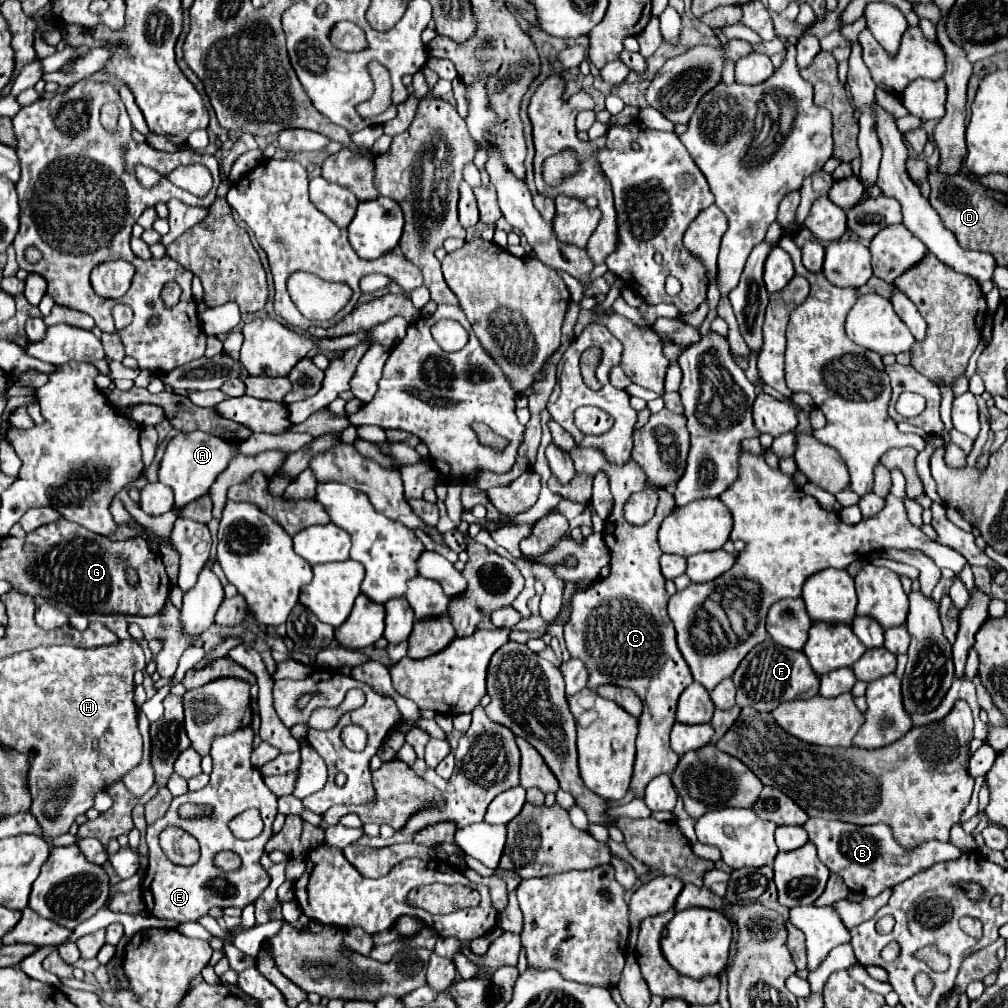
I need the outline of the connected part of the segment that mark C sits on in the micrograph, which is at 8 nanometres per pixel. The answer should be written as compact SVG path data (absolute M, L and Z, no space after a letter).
M578 445L570 451L570 457L578 473L598 473L606 469L614 495L614 509L604 527L604 541L610 549L610 575L606 579L592 581L588 589L572 597L572 621L564 625L566 649L570 657L584 661L588 667L588 689L596 691L600 685L620 685L640 695L643 712L639 718L636 763L630 791L642 799L646 783L662 773L672 773L680 759L680 755L672 751L668 735L676 723L674 711L678 697L694 681L678 651L674 623L666 613L670 595L664 589L664 575L658 565L662 551L658 547L656 533L662 519L676 507L676 501L666 489L656 491L660 497L656 515L646 525L634 527L624 519L622 507L632 493L648 487L644 469L632 461L622 467L606 465L606 459L598 449Z

